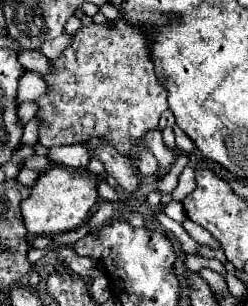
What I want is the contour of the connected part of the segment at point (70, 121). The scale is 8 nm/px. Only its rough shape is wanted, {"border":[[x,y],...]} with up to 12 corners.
{"border":[[89,25],[37,99],[43,147],[121,155],[167,109],[151,33]]}

